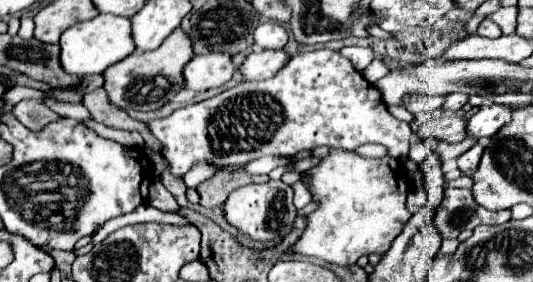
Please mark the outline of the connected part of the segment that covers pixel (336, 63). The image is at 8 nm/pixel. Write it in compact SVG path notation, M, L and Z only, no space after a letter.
M319 48L301 52L281 68L273 78L263 82L241 82L239 86L221 92L215 98L199 104L189 104L175 110L161 120L145 122L149 132L159 140L161 154L169 160L169 168L175 176L183 176L195 162L205 160L215 166L245 166L261 156L287 156L293 158L303 150L315 150L319 146L355 150L357 146L375 142L389 148L389 156L405 160L413 130L407 122L397 120L383 104L379 90L369 84L353 64L339 54L339 50Z

